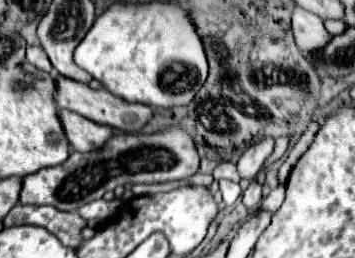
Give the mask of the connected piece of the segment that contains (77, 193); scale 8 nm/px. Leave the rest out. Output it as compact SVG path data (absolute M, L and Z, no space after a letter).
M165 129L155 135L113 135L103 149L91 153L71 153L69 159L57 167L43 167L35 175L23 177L23 189L19 203L23 205L53 205L59 211L77 211L81 205L103 197L117 185L125 183L159 183L159 181L179 181L189 179L199 169L199 155L193 139L181 129Z

